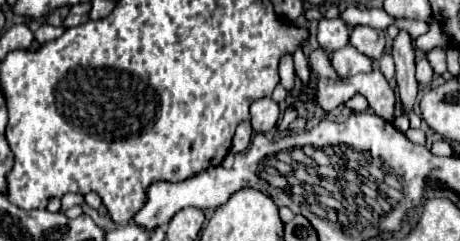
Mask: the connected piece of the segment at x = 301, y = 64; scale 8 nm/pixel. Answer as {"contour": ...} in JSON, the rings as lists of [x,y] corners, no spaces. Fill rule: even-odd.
{"contour":[[[297,48],[293,52],[293,60],[295,60],[295,74],[297,74],[297,78],[307,82],[309,80],[309,66],[307,66],[307,56],[303,54],[303,48]]]}

